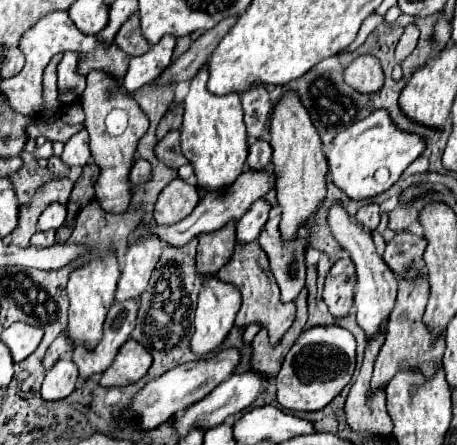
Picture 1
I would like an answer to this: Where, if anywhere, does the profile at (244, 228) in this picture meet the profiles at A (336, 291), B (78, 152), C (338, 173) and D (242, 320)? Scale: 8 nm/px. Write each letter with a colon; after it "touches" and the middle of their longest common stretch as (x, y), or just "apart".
A: apart
B: apart
C: apart
D: touches (246, 244)

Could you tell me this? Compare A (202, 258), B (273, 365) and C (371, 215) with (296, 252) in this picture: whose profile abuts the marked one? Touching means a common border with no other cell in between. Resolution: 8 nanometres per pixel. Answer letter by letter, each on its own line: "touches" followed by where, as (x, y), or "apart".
A: apart
B: touches (299, 293)
C: apart

